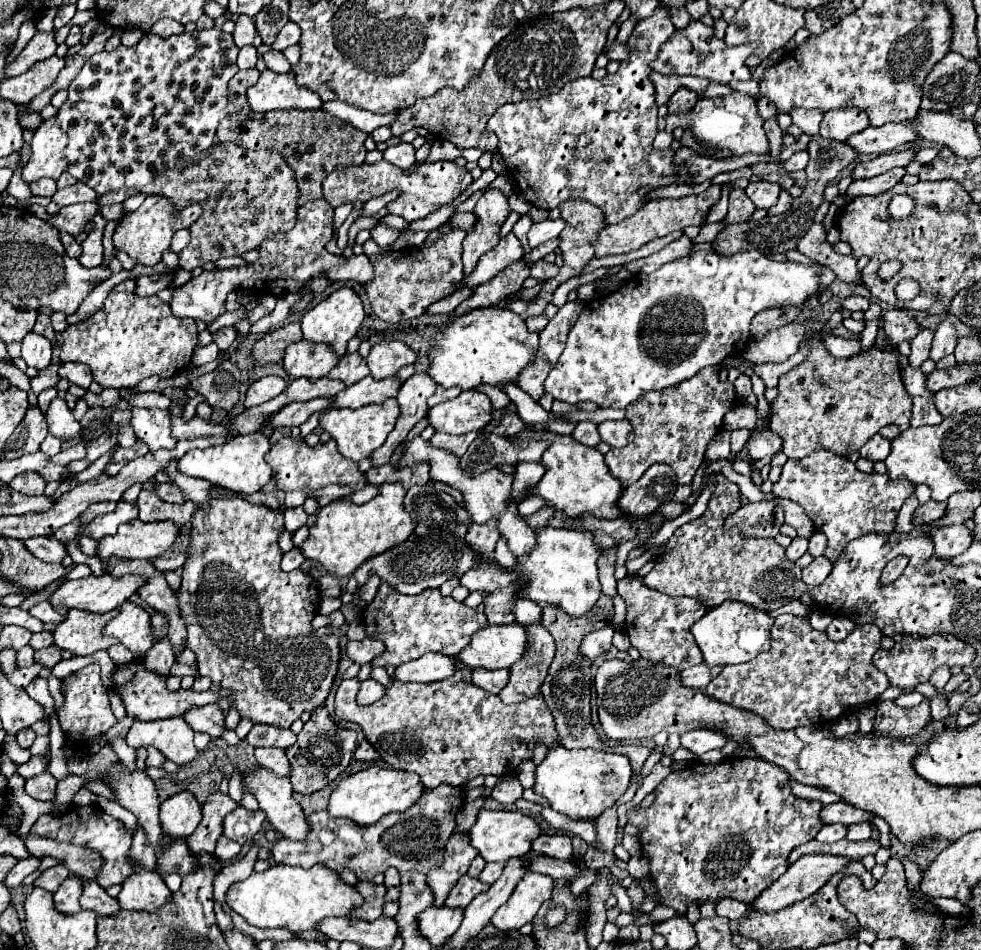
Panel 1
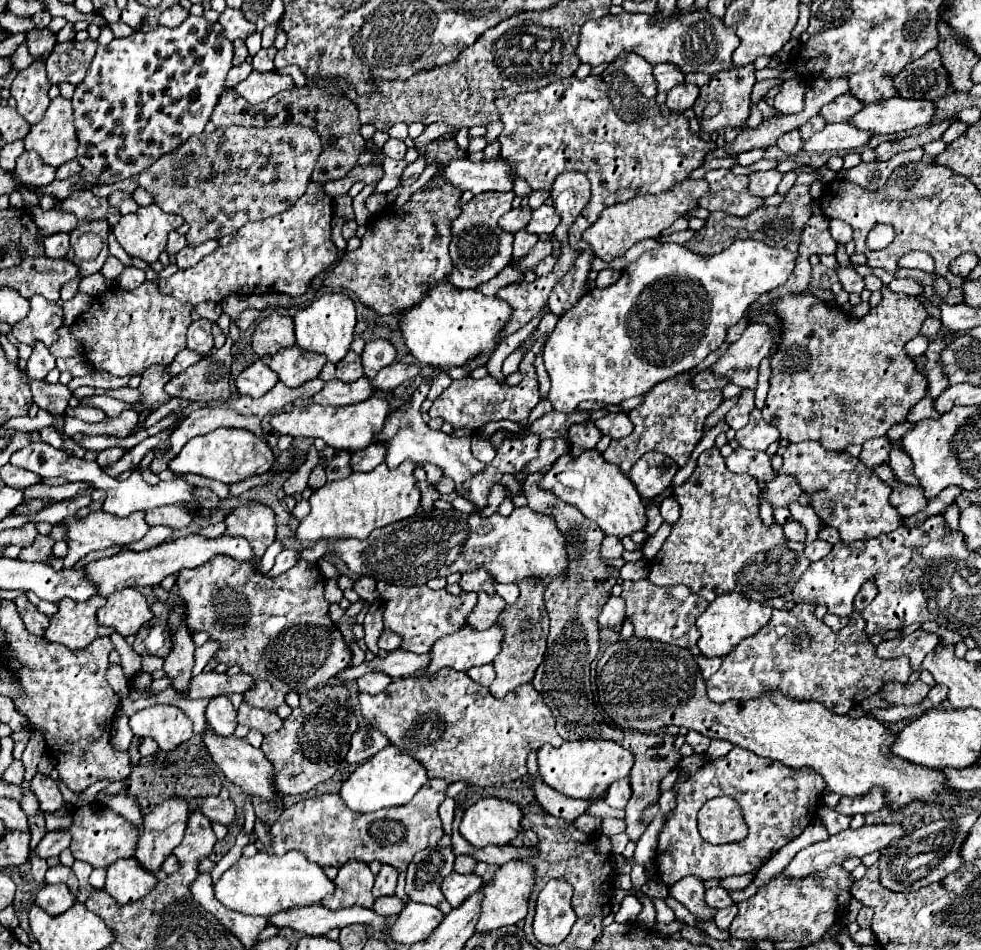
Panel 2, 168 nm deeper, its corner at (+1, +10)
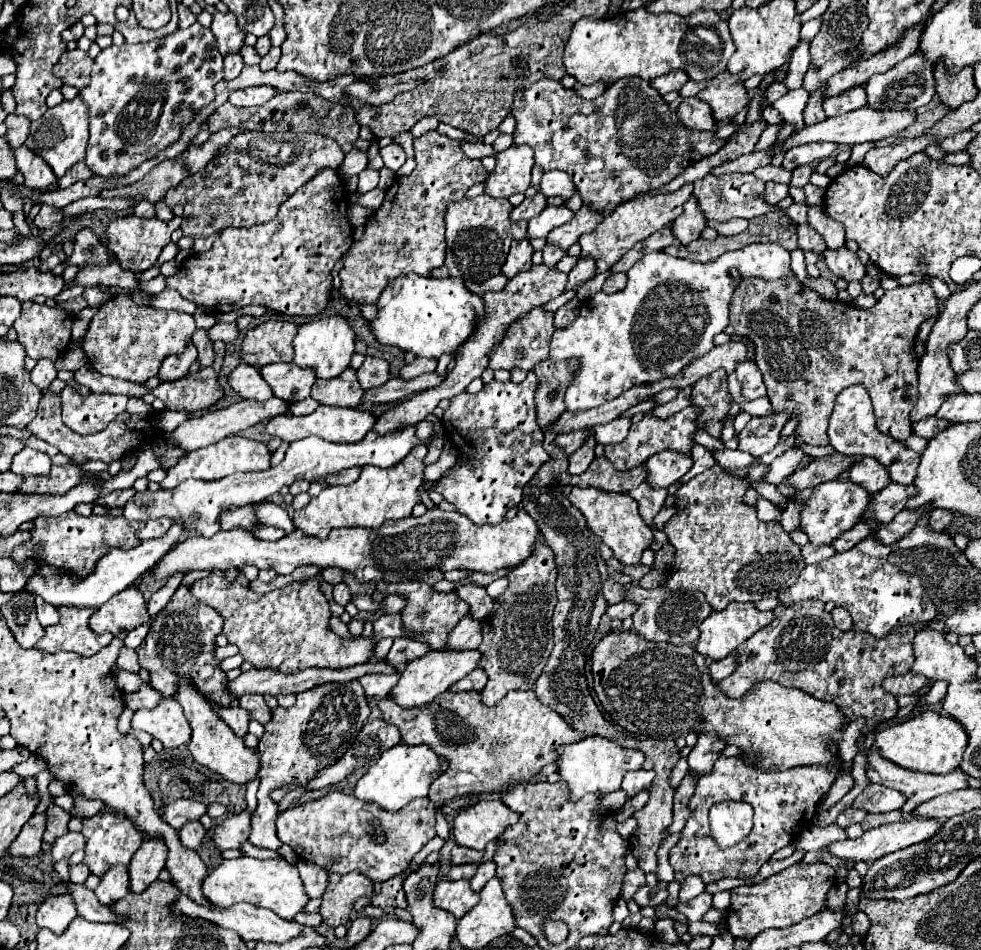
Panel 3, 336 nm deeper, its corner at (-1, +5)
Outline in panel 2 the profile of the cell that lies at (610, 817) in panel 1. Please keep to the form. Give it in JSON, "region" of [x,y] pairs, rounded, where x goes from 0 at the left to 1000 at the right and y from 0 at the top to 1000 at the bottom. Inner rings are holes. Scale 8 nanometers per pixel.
{"region":[[[636,818],[636,820],[626,822],[626,824],[622,826],[616,843],[618,843],[622,849],[626,849],[626,852],[636,852],[638,845],[640,845],[640,841],[642,841],[642,837],[644,837],[642,824],[640,824],[640,818]]]}

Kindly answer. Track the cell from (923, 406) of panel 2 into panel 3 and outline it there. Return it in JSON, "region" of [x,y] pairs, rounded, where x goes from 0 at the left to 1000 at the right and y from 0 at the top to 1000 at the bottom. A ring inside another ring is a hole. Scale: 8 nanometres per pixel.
{"region":[[[942,440],[940,444],[932,446],[932,457],[940,459],[944,463],[950,463],[954,457],[964,453],[966,448],[968,448],[968,444],[960,444],[958,440]]]}

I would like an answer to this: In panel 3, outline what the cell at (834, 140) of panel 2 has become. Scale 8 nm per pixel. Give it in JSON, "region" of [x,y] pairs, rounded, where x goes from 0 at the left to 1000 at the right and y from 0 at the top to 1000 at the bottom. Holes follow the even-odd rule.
{"region":[[[828,149],[828,152],[822,152],[822,154],[813,154],[813,156],[803,158],[803,160],[799,162],[797,177],[807,181],[807,179],[811,179],[813,175],[840,168],[840,166],[846,164],[850,158],[852,158],[852,152],[848,152],[848,149],[832,149],[832,152]]]}

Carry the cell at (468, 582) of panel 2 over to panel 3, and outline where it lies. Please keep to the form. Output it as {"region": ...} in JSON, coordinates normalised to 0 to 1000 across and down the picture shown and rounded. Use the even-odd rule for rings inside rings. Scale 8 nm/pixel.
{"region":[[[471,617],[465,621],[467,629],[473,632],[479,642],[477,642],[477,648],[481,648],[483,653],[493,653],[499,642],[502,642],[502,629],[495,625],[493,619],[489,617]]]}

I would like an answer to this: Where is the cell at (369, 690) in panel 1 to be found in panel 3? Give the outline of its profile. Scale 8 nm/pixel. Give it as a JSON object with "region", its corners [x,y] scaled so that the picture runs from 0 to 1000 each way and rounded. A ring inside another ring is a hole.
{"region":[[[402,707],[402,709],[373,709],[367,714],[367,720],[375,735],[379,735],[379,733],[391,735],[402,724],[406,714],[408,714],[406,707]]]}

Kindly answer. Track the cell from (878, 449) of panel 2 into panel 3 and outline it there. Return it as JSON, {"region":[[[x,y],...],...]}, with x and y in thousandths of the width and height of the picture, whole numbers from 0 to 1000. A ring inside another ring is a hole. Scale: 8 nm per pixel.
{"region":[[[879,482],[875,491],[869,491],[866,505],[871,509],[877,509],[887,520],[897,518],[907,509],[907,501],[903,499],[903,495],[899,495],[899,491],[895,491],[895,486],[891,486],[891,482]]]}

